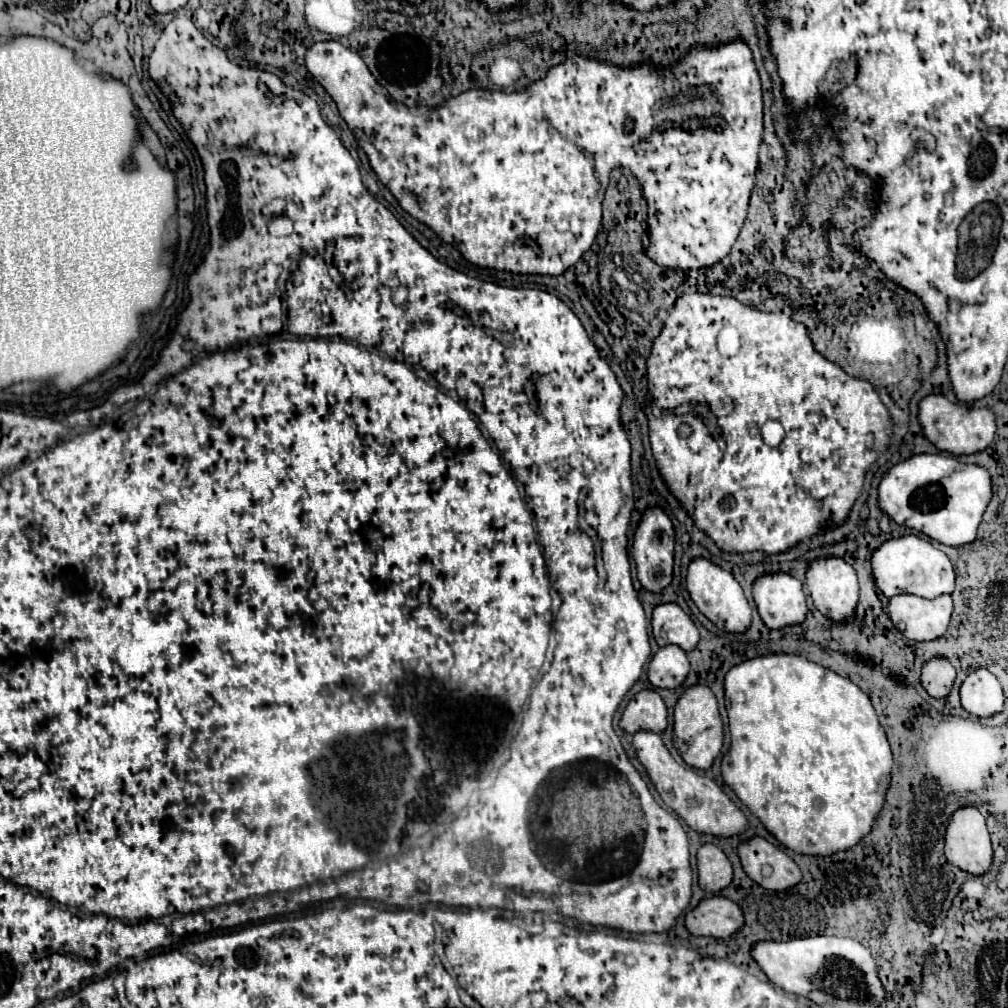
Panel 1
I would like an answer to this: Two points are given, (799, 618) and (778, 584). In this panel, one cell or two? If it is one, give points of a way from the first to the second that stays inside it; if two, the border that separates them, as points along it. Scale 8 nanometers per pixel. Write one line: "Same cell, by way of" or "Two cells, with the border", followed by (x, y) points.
Same cell, by way of (791, 593)

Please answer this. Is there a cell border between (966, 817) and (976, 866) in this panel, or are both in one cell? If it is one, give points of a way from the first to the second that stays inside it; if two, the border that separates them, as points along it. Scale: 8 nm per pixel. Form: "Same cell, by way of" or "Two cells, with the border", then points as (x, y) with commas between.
Same cell, by way of (975, 866)

